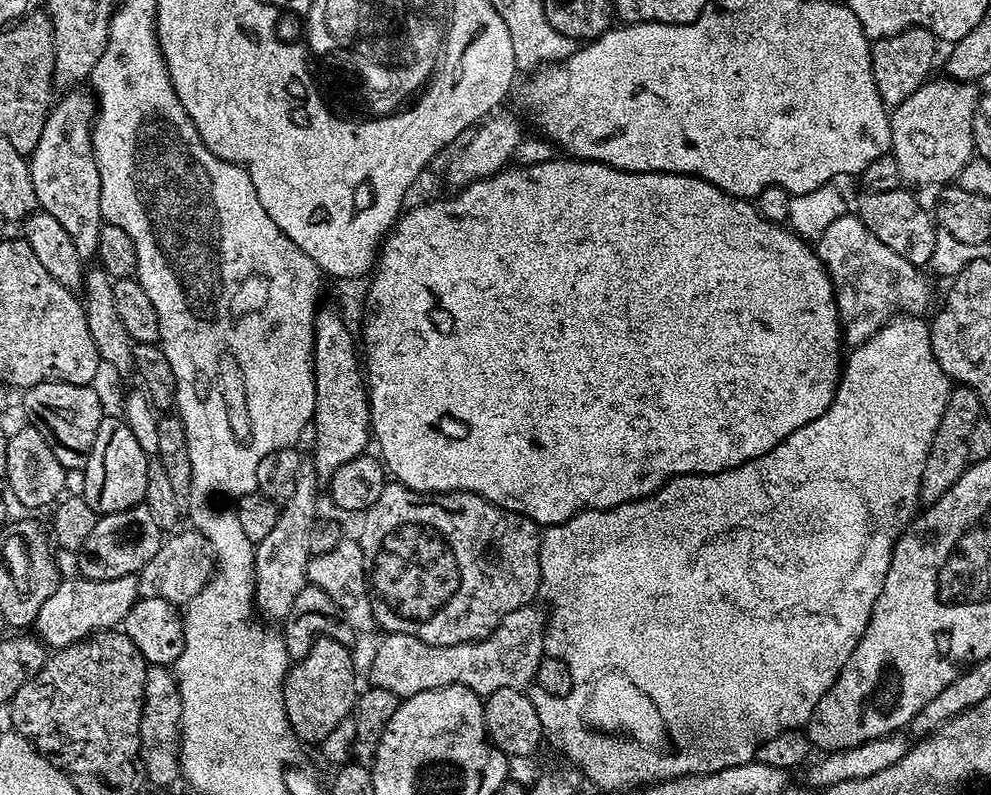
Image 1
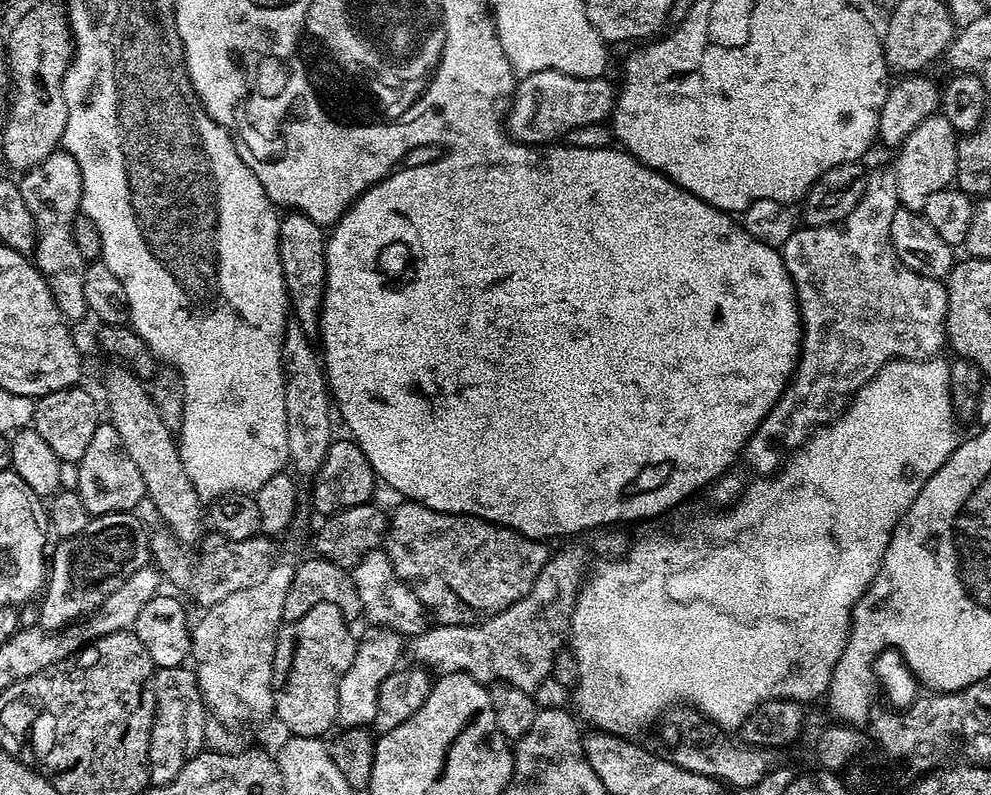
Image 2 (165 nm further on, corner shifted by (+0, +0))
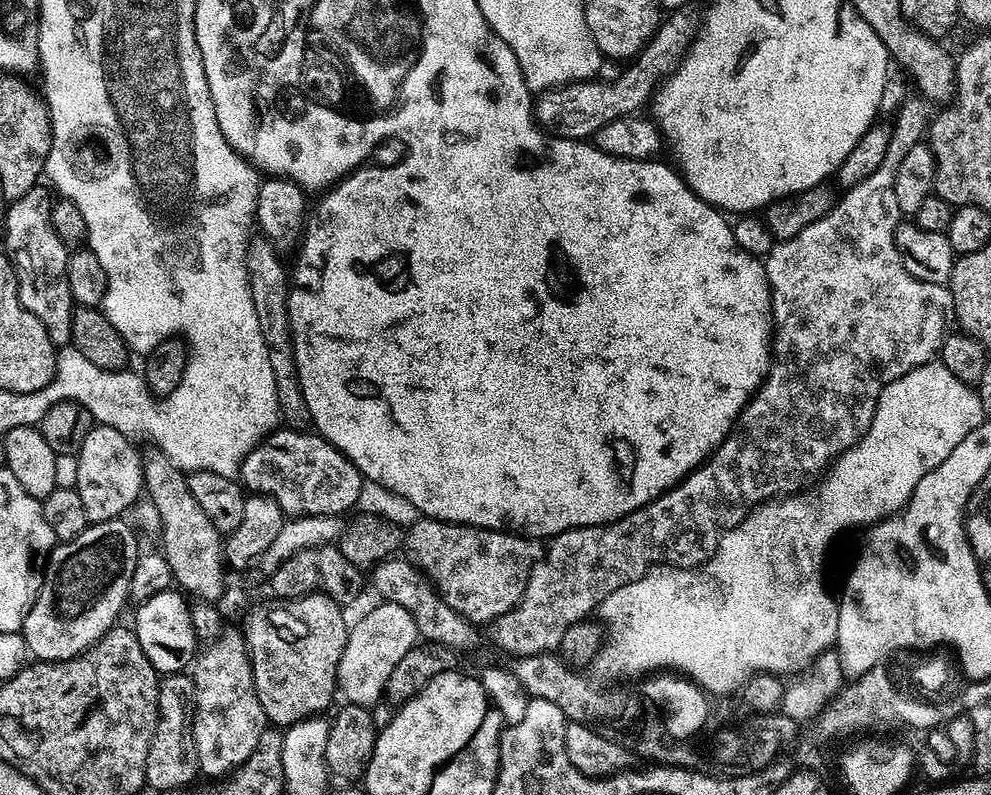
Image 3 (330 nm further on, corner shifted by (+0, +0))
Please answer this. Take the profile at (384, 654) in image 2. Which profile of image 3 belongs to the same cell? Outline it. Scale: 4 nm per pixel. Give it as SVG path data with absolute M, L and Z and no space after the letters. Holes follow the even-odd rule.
M381 601L356 624L351 625L342 658L336 669L338 688L347 703L370 708L384 696L391 671L398 661L419 641L417 622L412 612L398 603Z

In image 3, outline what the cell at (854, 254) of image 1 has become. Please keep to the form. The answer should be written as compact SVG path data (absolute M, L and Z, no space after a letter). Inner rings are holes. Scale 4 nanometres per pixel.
M920 94L909 95L908 99L902 102L902 106L896 111L895 117L891 121L888 145L882 166L878 166L878 170L874 170L874 174L870 174L870 178L866 178L866 182L858 182L854 187L847 189L843 193L844 200L837 199L834 207L818 222L814 222L814 226L806 226L806 230L802 230L802 234L798 234L789 240L779 241L768 253L763 265L768 275L768 285L772 288L774 335L770 341L772 362L768 365L768 374L761 382L760 389L752 395L748 405L741 410L732 433L717 446L716 451L699 468L696 468L689 476L685 476L670 491L663 492L657 500L652 500L646 506L626 514L621 520L615 520L612 524L599 524L589 528L571 528L562 534L551 537L550 547L545 551L543 560L539 561L533 568L526 590L520 601L516 603L516 607L511 608L509 612L502 614L494 621L496 640L506 651L511 653L511 657L556 652L562 642L562 634L566 634L566 630L570 630L570 626L574 626L574 622L591 617L609 594L630 582L638 582L638 578L645 576L652 568L659 568L664 565L670 568L699 568L704 565L712 556L716 555L724 535L738 527L750 515L752 509L759 508L761 504L771 502L779 496L785 497L803 493L807 489L804 488L807 484L814 483L820 475L821 479L840 455L853 448L868 431L880 401L880 392L887 384L902 378L911 368L917 368L937 359L944 337L949 331L948 320L950 324L954 316L952 291L942 284L922 282L910 275L906 266L902 266L902 258L898 254L898 246L896 245L896 228L902 222L902 213L898 206L898 198L894 198L894 182L896 181L898 166L902 162L902 158L906 158L908 151L914 150L914 146L925 139L933 115L933 101L925 99Z

